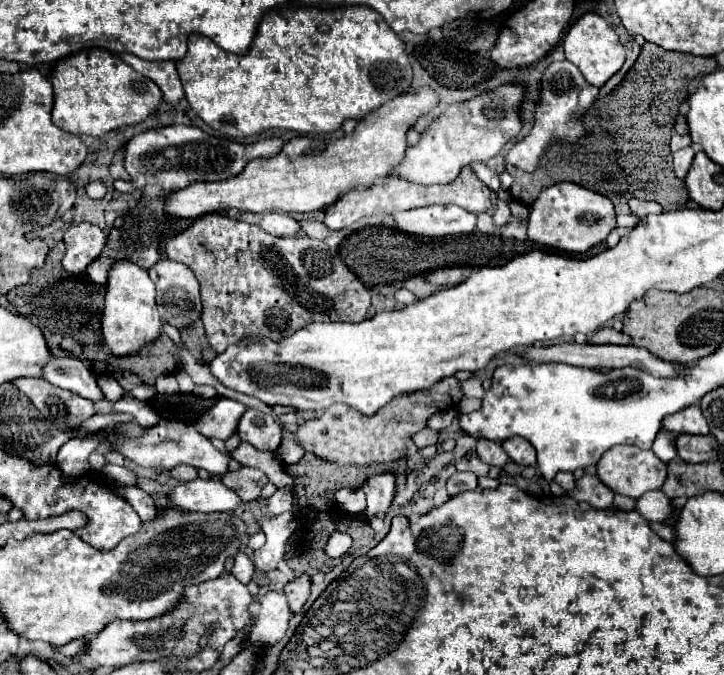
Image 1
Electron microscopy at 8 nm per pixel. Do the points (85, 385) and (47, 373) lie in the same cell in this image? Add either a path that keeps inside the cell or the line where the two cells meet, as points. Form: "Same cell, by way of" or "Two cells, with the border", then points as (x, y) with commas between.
Same cell, by way of (66, 381)

